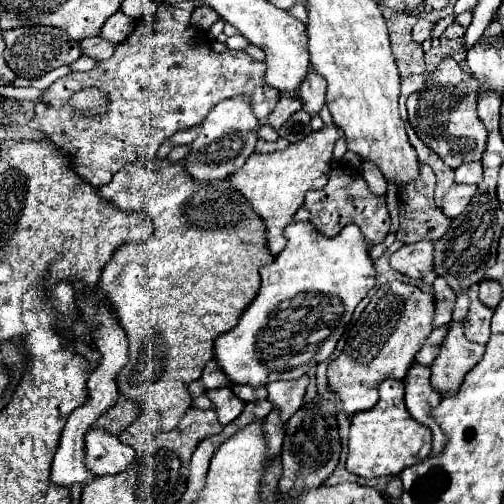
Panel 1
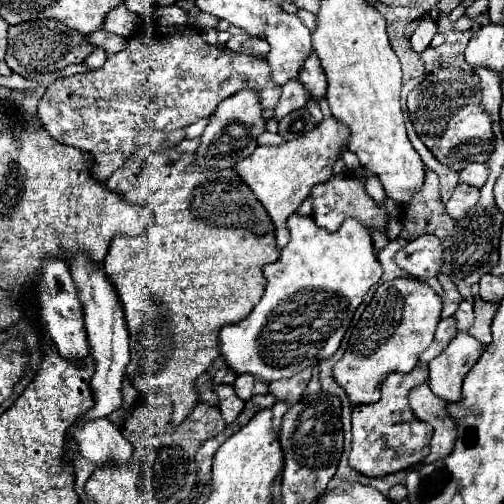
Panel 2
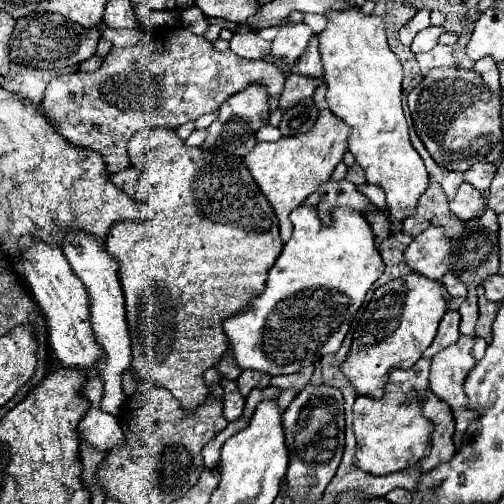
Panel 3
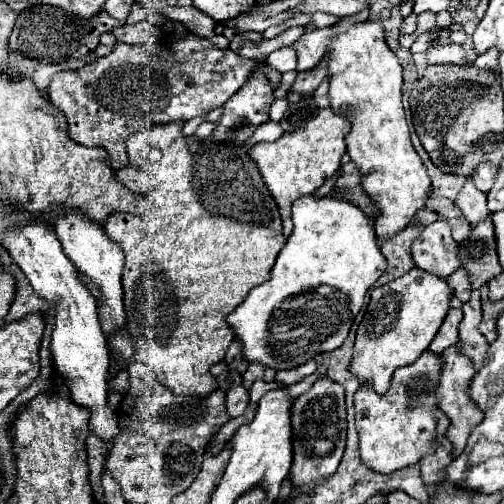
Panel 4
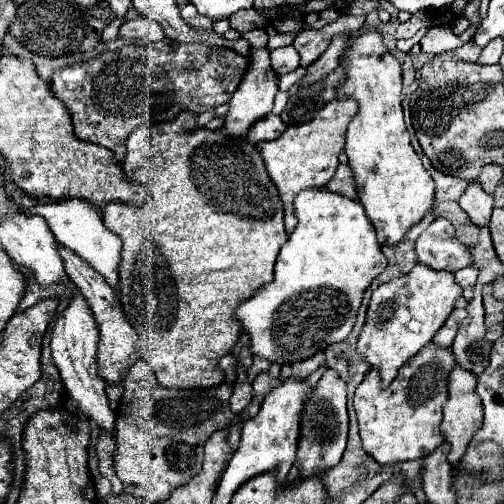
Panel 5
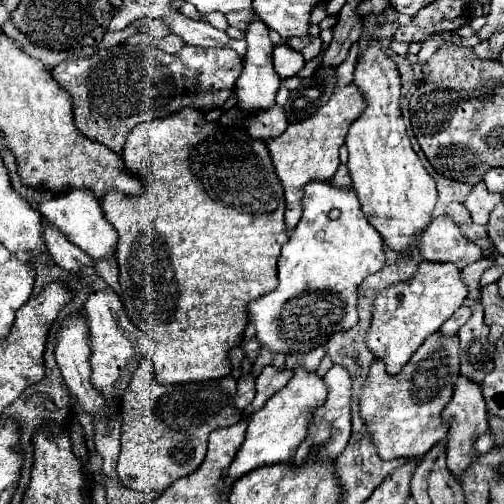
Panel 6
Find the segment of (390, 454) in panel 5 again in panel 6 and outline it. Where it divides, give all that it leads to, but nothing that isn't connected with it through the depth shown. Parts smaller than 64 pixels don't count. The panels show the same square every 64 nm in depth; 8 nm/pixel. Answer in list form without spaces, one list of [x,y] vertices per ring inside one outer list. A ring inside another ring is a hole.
[[[438,332],[418,348],[418,352],[406,362],[402,372],[396,376],[388,376],[384,364],[380,360],[374,360],[368,378],[360,388],[358,406],[370,440],[382,460],[418,460],[432,446],[446,438],[448,426],[442,426],[442,410],[452,398],[458,372],[458,336],[442,338]]]

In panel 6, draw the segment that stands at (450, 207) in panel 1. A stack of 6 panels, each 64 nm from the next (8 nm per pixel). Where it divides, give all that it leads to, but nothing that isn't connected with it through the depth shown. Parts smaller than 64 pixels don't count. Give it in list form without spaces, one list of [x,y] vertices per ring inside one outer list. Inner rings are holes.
[[[480,182],[480,184],[476,184],[472,188],[472,192],[468,194],[468,198],[464,200],[464,206],[468,208],[468,212],[470,212],[470,216],[472,216],[472,220],[476,224],[488,224],[490,212],[500,202],[502,202],[502,196],[488,192],[486,186],[484,186],[484,182]]]

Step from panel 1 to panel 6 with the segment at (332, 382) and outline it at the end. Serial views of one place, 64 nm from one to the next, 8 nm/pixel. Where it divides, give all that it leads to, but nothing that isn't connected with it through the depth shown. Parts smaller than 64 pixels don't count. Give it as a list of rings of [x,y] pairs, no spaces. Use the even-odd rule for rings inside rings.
[[[422,262],[414,276],[380,290],[372,304],[372,324],[366,336],[366,346],[374,358],[386,364],[386,372],[396,376],[410,356],[432,336],[440,326],[462,306],[468,288],[460,280],[460,270],[454,264]]]

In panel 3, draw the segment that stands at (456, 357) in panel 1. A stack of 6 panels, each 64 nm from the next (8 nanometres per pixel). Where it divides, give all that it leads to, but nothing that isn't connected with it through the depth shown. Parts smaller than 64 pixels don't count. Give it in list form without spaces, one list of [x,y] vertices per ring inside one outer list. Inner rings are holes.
[[[460,336],[452,346],[444,348],[442,352],[438,352],[438,354],[432,358],[432,368],[430,368],[430,390],[432,390],[438,398],[446,400],[446,402],[450,404],[450,408],[452,408],[452,414],[454,414],[454,420],[456,420],[456,446],[460,446],[462,434],[466,432],[466,428],[468,428],[468,424],[472,422],[472,418],[476,418],[476,412],[470,412],[470,410],[466,408],[468,398],[466,398],[464,390],[462,390],[462,384],[464,384],[470,368],[476,364],[476,358],[472,356],[472,344],[474,344],[474,338],[470,338],[470,336]]]

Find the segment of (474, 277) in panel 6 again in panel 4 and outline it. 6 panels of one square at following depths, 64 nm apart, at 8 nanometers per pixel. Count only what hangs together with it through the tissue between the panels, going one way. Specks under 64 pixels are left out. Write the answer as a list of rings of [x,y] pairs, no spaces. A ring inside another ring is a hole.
[[[456,270],[452,276],[446,278],[448,286],[452,288],[454,296],[460,302],[468,302],[470,300],[470,282],[468,282],[468,274],[464,270]]]

